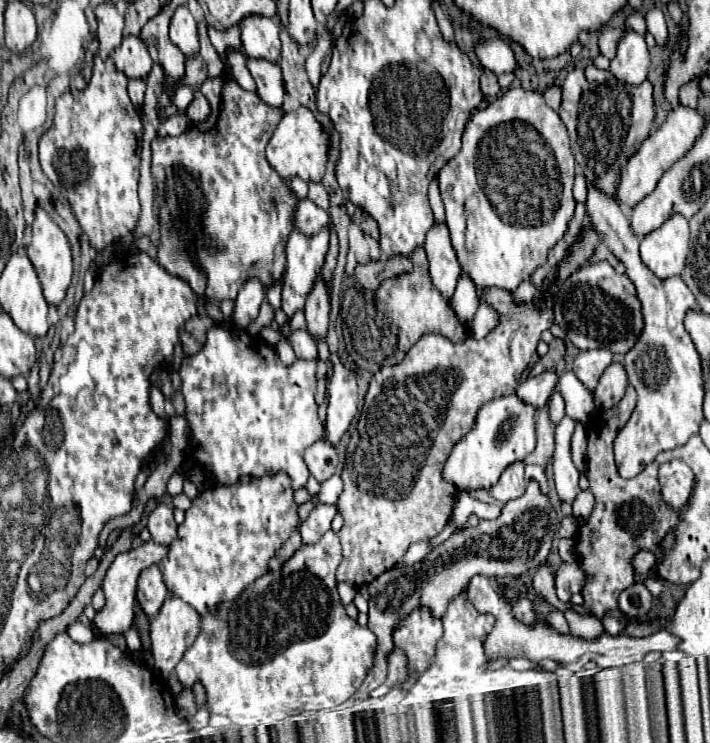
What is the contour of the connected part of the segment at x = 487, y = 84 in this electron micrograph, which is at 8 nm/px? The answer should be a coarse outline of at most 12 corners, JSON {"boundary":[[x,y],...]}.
{"boundary":[[491,71],[481,75],[481,91],[487,99],[501,95]]}

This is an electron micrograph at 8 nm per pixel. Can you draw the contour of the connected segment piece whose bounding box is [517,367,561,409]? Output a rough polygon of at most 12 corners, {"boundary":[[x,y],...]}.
{"boundary":[[555,367],[529,377],[517,395],[533,407],[543,407],[555,393],[561,371]]}

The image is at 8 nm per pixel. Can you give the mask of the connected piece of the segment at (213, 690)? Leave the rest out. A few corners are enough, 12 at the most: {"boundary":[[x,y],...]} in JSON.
{"boundary":[[337,533],[203,617],[175,667],[211,713],[273,727],[359,689]]}

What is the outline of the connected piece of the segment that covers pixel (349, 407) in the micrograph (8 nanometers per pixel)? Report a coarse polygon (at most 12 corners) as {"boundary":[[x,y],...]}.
{"boundary":[[341,365],[327,385],[325,441],[337,445],[359,411],[355,373]]}

